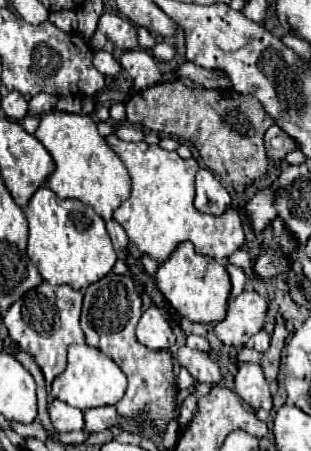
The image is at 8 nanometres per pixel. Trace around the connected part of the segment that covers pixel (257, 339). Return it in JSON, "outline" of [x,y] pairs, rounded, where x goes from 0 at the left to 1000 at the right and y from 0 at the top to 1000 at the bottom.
{"outline":[[[839,729],[833,738],[820,738],[801,756],[794,756],[794,769],[814,769],[814,774],[826,774],[826,778],[859,778],[859,769],[865,769],[865,743]]]}

